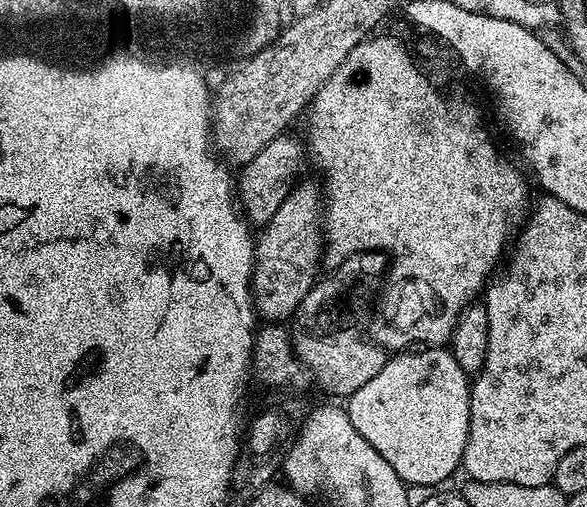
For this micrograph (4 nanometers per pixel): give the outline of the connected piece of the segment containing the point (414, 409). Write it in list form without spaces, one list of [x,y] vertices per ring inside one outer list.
[[[423,347],[420,350],[420,353],[403,353],[400,357],[392,356],[385,363],[385,367],[381,367],[381,371],[377,371],[377,375],[373,375],[373,379],[369,379],[369,383],[365,383],[365,387],[361,387],[354,395],[346,398],[345,408],[353,427],[357,427],[361,439],[365,439],[365,443],[369,443],[369,447],[373,447],[373,451],[377,451],[377,455],[381,455],[381,459],[385,459],[385,463],[389,463],[389,467],[393,467],[393,471],[397,471],[397,475],[403,480],[404,485],[408,487],[414,487],[414,485],[435,485],[431,487],[439,487],[442,486],[439,485],[442,481],[447,481],[454,475],[455,469],[457,473],[463,459],[465,443],[469,435],[471,387],[468,374],[463,372],[463,368],[457,363],[455,356],[451,354],[450,348]]]

